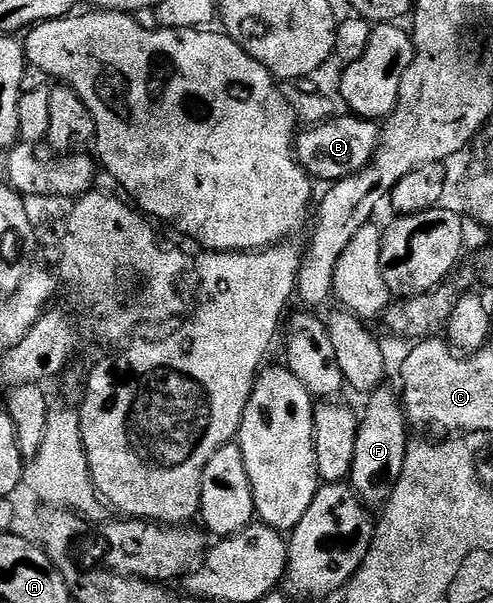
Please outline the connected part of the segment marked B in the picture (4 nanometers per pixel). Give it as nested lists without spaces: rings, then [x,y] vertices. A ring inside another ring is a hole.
[[[331,116],[325,122],[320,122],[306,128],[297,135],[294,143],[294,156],[298,163],[306,169],[311,179],[318,178],[325,184],[333,184],[341,178],[360,172],[374,158],[380,145],[380,126],[377,121],[367,120],[357,116],[338,118]]]

